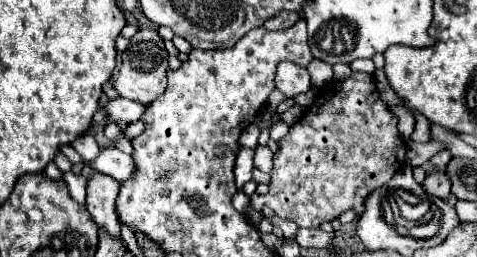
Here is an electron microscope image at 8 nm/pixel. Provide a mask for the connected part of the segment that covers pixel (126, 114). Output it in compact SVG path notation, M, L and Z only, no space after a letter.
M117 97L117 99L109 101L105 109L107 109L109 119L113 119L113 121L133 123L133 121L139 121L143 117L143 113L147 111L147 105L143 105L139 101L131 101L131 99Z

